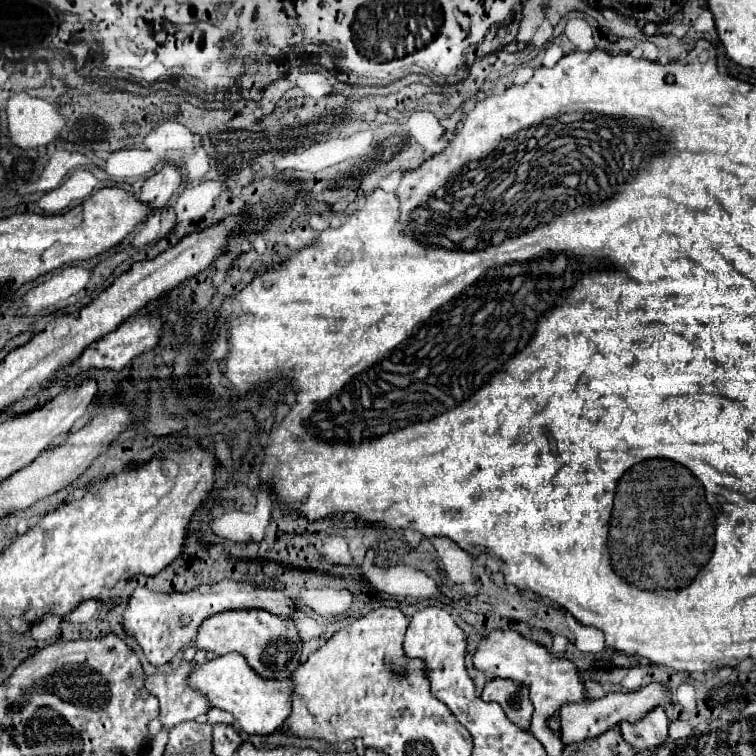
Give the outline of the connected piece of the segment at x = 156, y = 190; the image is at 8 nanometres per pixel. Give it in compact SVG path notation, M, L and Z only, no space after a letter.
M166 161L160 171L146 177L140 191L140 199L152 205L154 209L162 209L170 201L170 197L178 191L180 183L182 183L180 169L172 161Z

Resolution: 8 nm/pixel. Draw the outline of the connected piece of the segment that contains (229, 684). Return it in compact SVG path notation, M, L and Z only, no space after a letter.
M228 653L216 657L204 665L194 663L186 679L188 687L206 695L208 703L234 715L238 727L248 735L270 735L282 729L286 717L290 715L290 695L292 685L288 681L264 679L248 667L248 661L240 653Z

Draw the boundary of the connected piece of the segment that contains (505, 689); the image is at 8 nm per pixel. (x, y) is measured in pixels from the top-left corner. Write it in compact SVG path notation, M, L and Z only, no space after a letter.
M492 679L482 691L482 699L500 703L510 721L512 719L530 719L532 707L530 707L528 695L524 689L516 687L514 679Z

